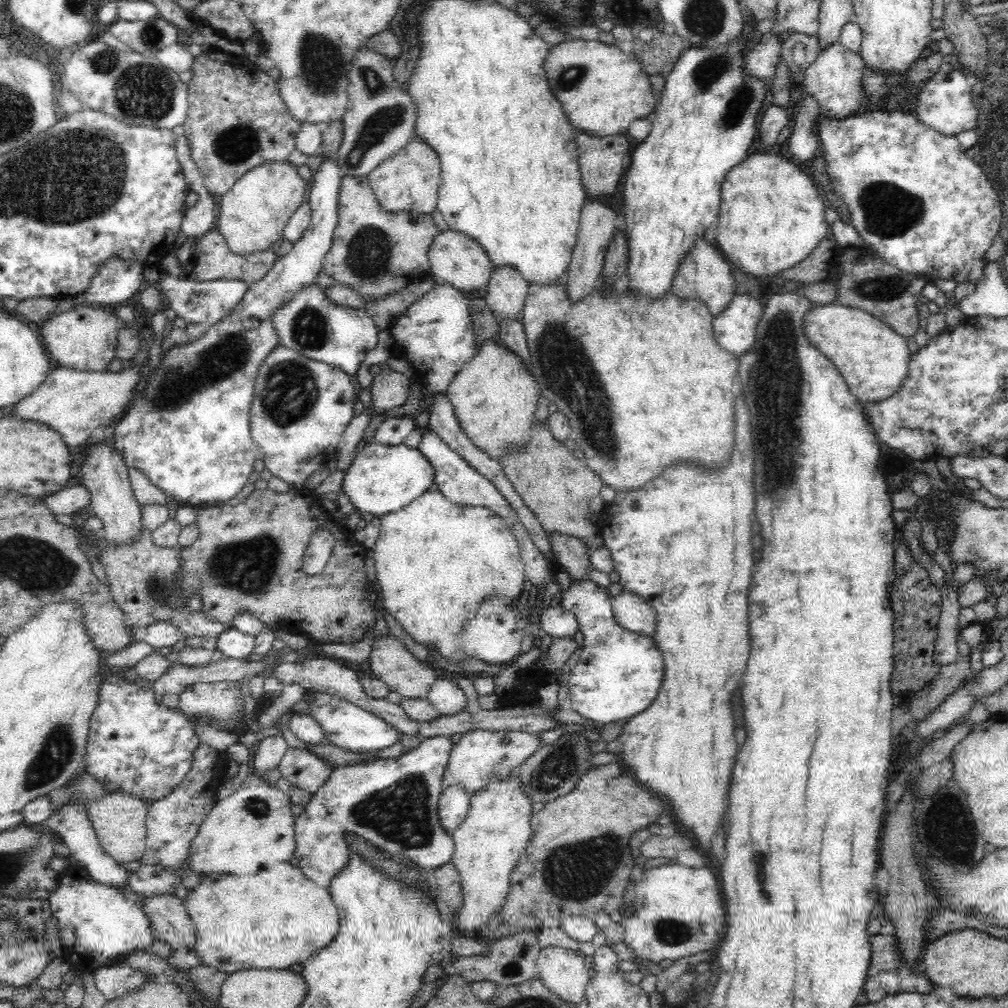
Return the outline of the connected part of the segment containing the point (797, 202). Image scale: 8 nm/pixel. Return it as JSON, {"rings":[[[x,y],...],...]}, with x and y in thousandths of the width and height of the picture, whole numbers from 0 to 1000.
{"rings":[[[763,148],[742,153],[733,164],[726,165],[726,168],[722,169],[718,176],[715,188],[713,215],[710,222],[711,232],[708,240],[710,240],[711,246],[715,248],[715,251],[718,252],[718,256],[722,256],[724,260],[728,260],[729,262],[734,262],[734,264],[736,264],[736,268],[738,268],[738,270],[742,270],[742,272],[758,275],[762,274],[762,272],[770,273],[771,271],[776,271],[777,268],[785,267],[786,264],[797,259],[798,256],[800,256],[806,248],[810,246],[810,243],[814,238],[820,236],[820,222],[817,220],[819,202],[817,202],[816,198],[817,196],[815,196],[815,193],[813,191],[807,178],[800,175],[800,173],[794,169],[794,166],[790,164],[790,161],[776,156],[776,153],[772,151],[772,148]]]}

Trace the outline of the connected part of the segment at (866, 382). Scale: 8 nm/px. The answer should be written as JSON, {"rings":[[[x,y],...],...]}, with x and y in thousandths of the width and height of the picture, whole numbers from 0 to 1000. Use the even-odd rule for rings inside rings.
{"rings":[[[827,300],[817,303],[810,302],[797,314],[797,326],[810,347],[827,361],[829,369],[833,370],[833,374],[837,376],[843,391],[851,395],[854,401],[874,399],[888,391],[901,371],[901,358],[904,357],[904,351],[899,336],[858,308],[831,303]]]}

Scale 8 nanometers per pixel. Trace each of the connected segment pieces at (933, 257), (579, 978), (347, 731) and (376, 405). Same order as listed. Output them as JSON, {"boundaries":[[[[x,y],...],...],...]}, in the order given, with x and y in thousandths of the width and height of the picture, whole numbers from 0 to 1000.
{"boundaries":[[[[858,109],[836,118],[814,115],[812,111],[809,121],[826,188],[839,201],[844,222],[859,245],[870,249],[881,263],[914,273],[923,281],[944,277],[949,282],[959,280],[969,284],[980,262],[976,253],[991,234],[994,202],[972,165],[954,152],[948,136],[937,135],[909,115],[893,109]]],[[[541,939],[532,951],[532,969],[545,983],[569,997],[579,991],[583,963],[578,946],[566,941]]],[[[312,688],[307,694],[309,710],[321,723],[324,735],[337,742],[350,747],[364,747],[371,744],[379,744],[393,738],[397,734],[398,726],[395,726],[380,712],[361,704],[352,697],[336,693],[332,689]]],[[[385,363],[372,372],[366,384],[369,392],[369,403],[364,405],[366,413],[386,412],[391,405],[401,401],[408,382],[407,376],[400,370],[389,368]]]]}

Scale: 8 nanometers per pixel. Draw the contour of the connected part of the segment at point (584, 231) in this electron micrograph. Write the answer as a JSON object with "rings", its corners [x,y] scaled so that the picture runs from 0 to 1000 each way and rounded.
{"rings":[[[581,200],[577,205],[572,241],[566,250],[566,261],[560,272],[563,281],[563,295],[567,300],[578,297],[588,288],[588,284],[591,284],[592,276],[595,276],[598,267],[603,243],[608,236],[611,215],[609,208],[605,208],[597,200]]]}

